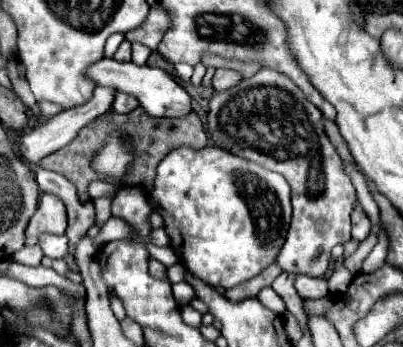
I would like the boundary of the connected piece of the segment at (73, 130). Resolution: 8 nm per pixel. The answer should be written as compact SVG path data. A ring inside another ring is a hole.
M94 88L92 98L90 98L86 104L76 106L76 108L68 108L68 110L62 110L60 114L52 116L46 124L42 124L42 126L38 126L38 128L32 128L32 130L26 130L26 132L20 136L18 156L20 156L24 162L28 162L30 166L38 166L38 162L40 162L44 156L48 156L48 154L60 150L60 148L66 146L68 142L72 142L72 140L76 138L76 134L78 134L80 128L84 128L86 124L90 124L92 120L96 120L100 114L108 112L110 106L112 106L114 94L116 94L116 92L112 92L112 88Z

